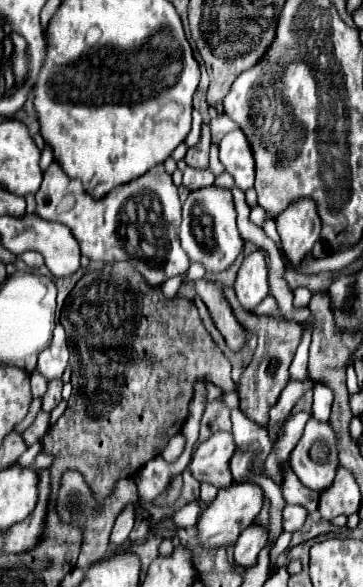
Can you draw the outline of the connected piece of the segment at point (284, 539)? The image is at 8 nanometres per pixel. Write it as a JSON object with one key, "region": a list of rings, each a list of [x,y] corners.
{"region":[[[285,531],[278,537],[278,540],[276,541],[274,547],[271,550],[270,555],[272,561],[276,560],[277,556],[284,551],[285,547],[286,549],[289,547],[291,538],[292,538],[292,533]]]}

